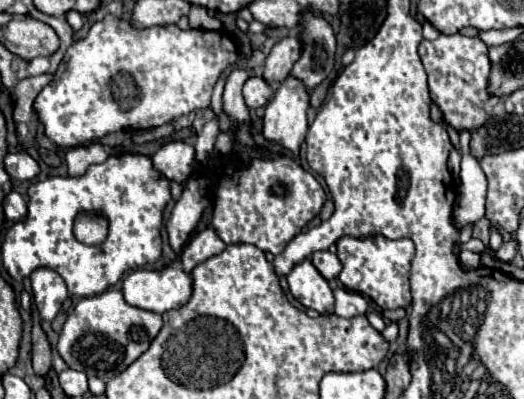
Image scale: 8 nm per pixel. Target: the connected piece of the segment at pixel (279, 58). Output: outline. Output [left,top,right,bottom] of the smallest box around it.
[264,37,302,85]

